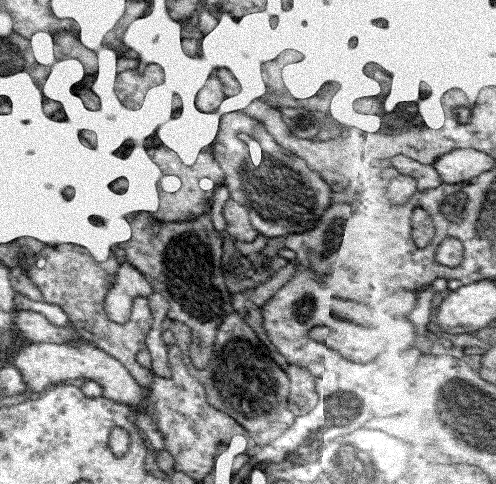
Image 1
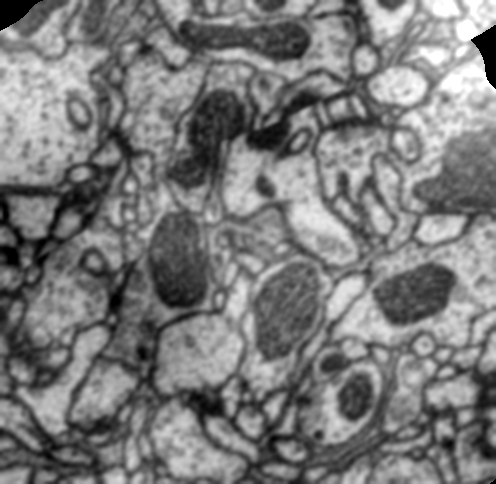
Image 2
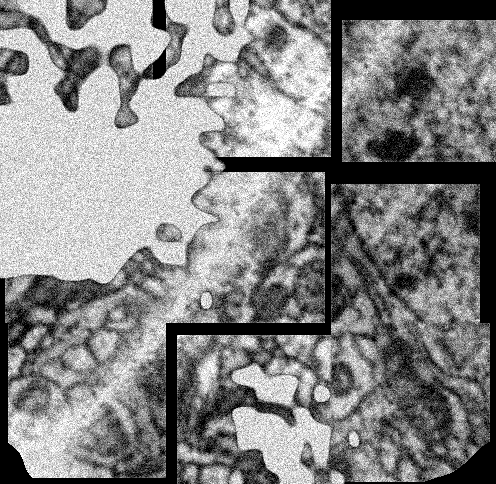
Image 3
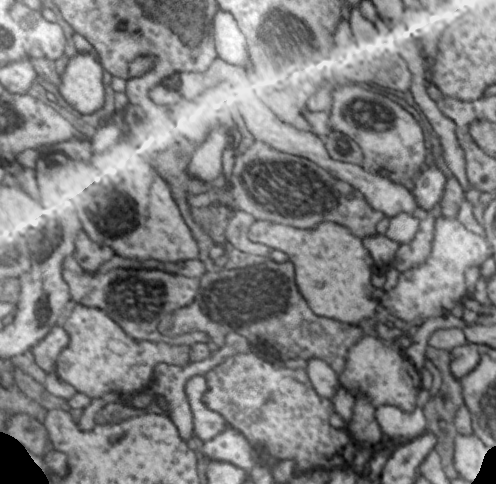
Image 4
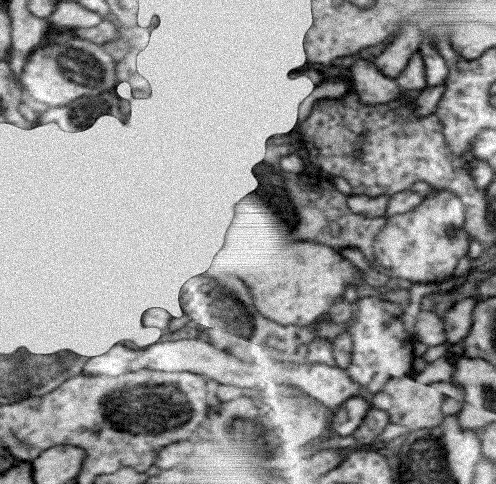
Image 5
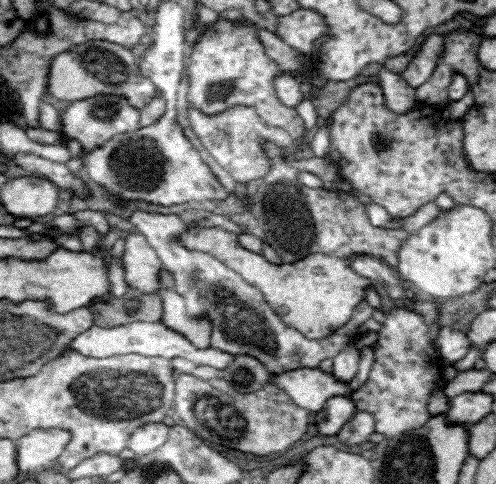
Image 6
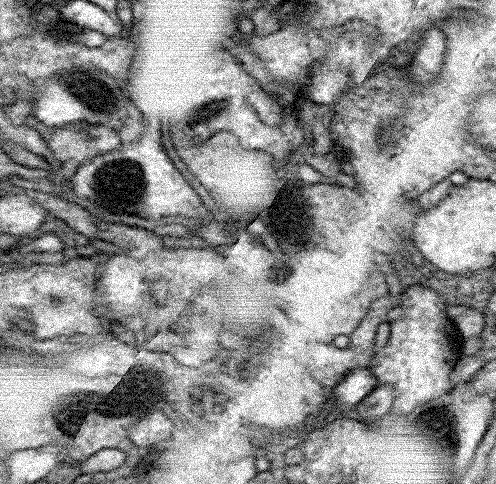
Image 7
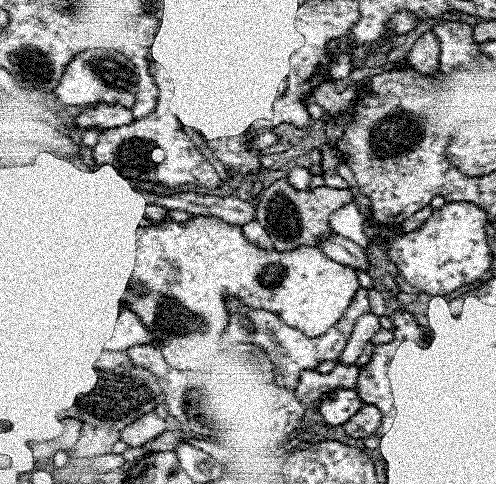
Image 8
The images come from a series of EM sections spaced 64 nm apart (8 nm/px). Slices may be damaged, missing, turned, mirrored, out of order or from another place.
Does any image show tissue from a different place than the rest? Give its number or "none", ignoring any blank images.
3

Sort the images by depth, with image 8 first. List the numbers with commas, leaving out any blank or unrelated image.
8, 7, 6, 5, 4, 2, 1

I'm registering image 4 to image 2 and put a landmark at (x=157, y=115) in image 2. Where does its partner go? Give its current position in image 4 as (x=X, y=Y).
(x=124, y=357)

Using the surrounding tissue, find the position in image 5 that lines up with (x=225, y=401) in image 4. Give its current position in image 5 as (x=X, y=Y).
(x=333, y=118)

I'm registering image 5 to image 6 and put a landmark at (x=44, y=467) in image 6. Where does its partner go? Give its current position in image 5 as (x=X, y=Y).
(x=68, y=482)

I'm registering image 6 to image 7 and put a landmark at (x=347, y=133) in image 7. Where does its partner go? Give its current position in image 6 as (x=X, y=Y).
(x=343, y=137)

